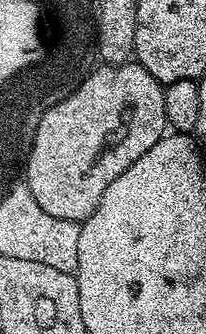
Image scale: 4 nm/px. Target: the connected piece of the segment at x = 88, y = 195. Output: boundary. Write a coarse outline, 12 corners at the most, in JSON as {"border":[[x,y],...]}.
{"border":[[94,69],[45,114],[31,189],[82,223],[167,133],[162,83]]}

